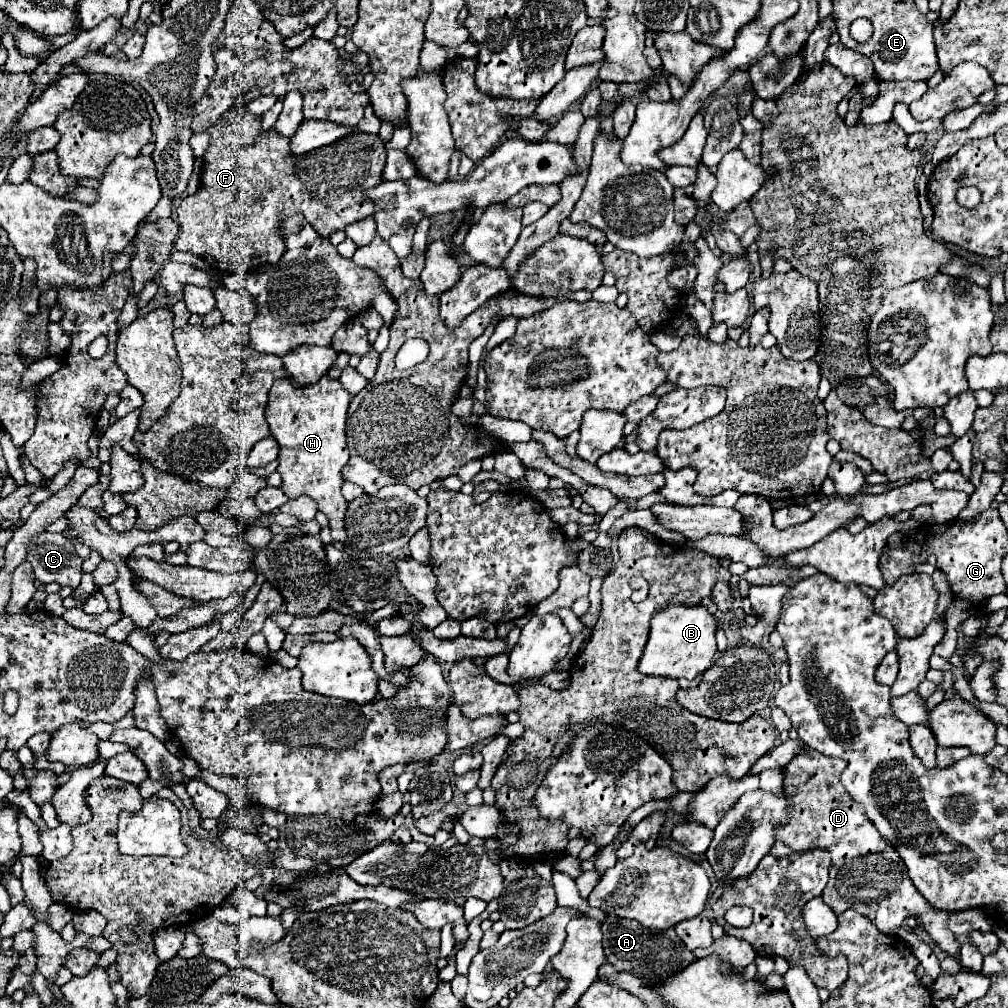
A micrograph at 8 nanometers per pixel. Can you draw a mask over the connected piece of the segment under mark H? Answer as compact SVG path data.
M289 375L277 379L269 391L269 403L265 409L265 417L271 429L271 435L277 439L281 451L279 451L279 473L283 479L281 489L287 493L287 497L299 497L299 495L309 495L321 513L327 515L329 519L329 529L335 541L345 541L345 527L343 527L343 515L345 515L345 505L347 501L341 495L341 469L349 461L349 449L345 445L345 415L349 407L351 395L343 389L341 381L331 379L329 375L321 377L313 385L297 385Z

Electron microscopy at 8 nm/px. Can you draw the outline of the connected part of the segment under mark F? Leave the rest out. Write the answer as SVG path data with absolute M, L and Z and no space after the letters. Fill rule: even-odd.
M235 105L229 113L223 115L217 125L209 127L209 137L211 141L203 157L203 175L199 189L195 195L187 195L185 199L181 199L175 209L179 223L175 249L205 259L219 275L253 271L259 263L277 263L285 253L279 225L279 215L285 209L301 211L311 227L319 233L319 237L329 237L335 231L343 231L353 221L357 223L361 219L373 217L375 213L375 203L371 199L365 199L363 193L383 181L387 149L385 141L379 135L363 131L349 133L349 137L345 135L331 145L297 157L287 151L285 137L279 137L271 129L261 131L259 119L249 113L247 105Z

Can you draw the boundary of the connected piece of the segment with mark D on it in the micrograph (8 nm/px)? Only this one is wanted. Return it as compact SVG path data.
M803 747L803 751L783 767L789 821L775 829L775 841L785 843L791 851L825 849L831 853L833 863L829 883L821 897L835 913L855 909L887 935L893 935L905 917L919 915L931 939L945 953L959 957L959 945L955 943L953 933L947 929L949 913L931 907L925 897L921 897L905 873L905 865L893 845L889 845L889 841L877 833L875 825L865 817L861 805L855 805L855 801L849 797L847 789L839 781L845 765L845 759L827 757Z

